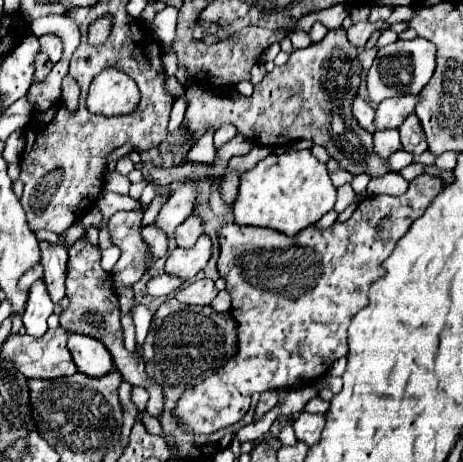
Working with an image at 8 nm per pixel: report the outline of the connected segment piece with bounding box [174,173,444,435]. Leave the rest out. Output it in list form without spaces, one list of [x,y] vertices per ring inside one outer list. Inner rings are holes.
[[[422,173],[408,185],[404,195],[364,197],[346,223],[334,223],[328,229],[306,227],[306,231],[300,231],[294,237],[260,227],[242,227],[236,223],[224,225],[218,231],[218,271],[220,277],[226,279],[226,289],[232,297],[230,313],[238,321],[238,353],[216,375],[180,395],[174,407],[178,427],[192,435],[210,435],[240,421],[246,415],[250,397],[254,393],[264,393],[268,389],[290,389],[326,375],[330,365],[348,353],[348,325],[352,317],[368,305],[368,287],[382,275],[380,263],[392,253],[396,241],[410,229],[412,221],[426,211],[442,187],[444,183],[440,177]],[[386,215],[390,221],[376,231],[378,221]]]

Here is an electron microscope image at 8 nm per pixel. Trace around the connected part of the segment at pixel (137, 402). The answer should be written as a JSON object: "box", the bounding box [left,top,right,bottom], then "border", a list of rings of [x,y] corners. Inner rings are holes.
{"box":[131,386,149,414],"border":[[[133,386],[131,399],[140,414],[146,408],[146,404],[149,399],[149,393],[143,387]]]}

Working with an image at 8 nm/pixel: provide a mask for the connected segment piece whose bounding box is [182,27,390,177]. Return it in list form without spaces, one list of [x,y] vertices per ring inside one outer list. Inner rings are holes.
[[[338,27],[334,31],[328,31],[328,35],[318,41],[318,43],[310,43],[306,49],[296,49],[288,63],[282,67],[274,67],[272,73],[266,73],[264,79],[254,85],[254,93],[250,97],[236,97],[236,99],[226,99],[226,97],[218,97],[208,89],[202,89],[200,85],[188,85],[184,99],[188,103],[186,115],[184,115],[184,129],[192,135],[192,139],[200,139],[208,129],[218,129],[226,123],[232,123],[240,135],[244,135],[246,139],[250,139],[256,145],[266,145],[266,147],[276,147],[280,145],[280,137],[282,143],[292,143],[296,139],[308,139],[314,141],[316,145],[322,145],[328,155],[332,155],[334,159],[338,159],[338,163],[348,169],[350,173],[358,175],[358,173],[370,173],[372,177],[382,175],[388,169],[388,165],[384,163],[384,159],[376,157],[372,153],[372,135],[368,131],[364,131],[356,119],[350,113],[350,105],[352,99],[356,97],[358,85],[360,85],[360,75],[362,75],[362,67],[358,65],[358,49],[346,39],[346,29]]]

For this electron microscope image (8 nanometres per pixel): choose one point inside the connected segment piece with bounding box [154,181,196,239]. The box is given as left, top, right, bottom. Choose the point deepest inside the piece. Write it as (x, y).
(181, 203)

